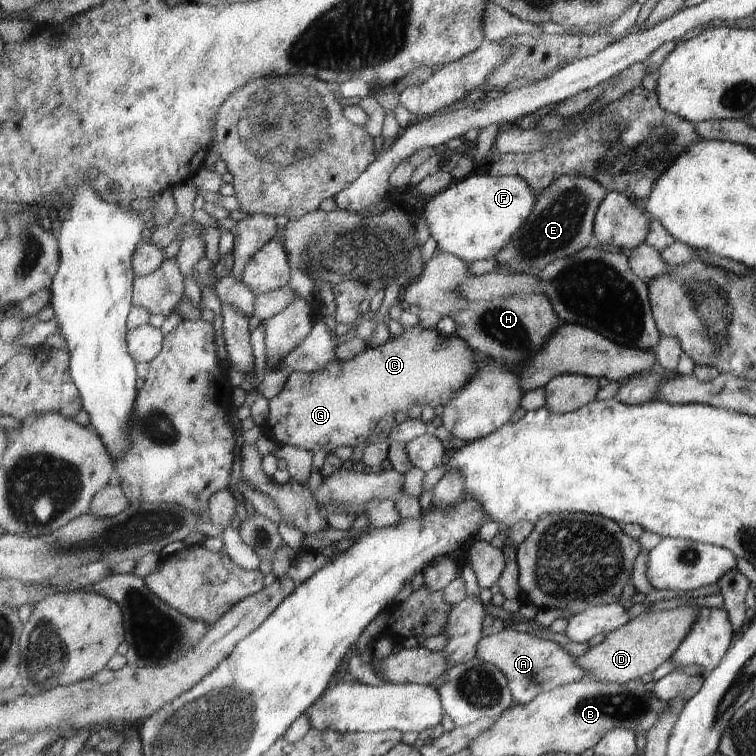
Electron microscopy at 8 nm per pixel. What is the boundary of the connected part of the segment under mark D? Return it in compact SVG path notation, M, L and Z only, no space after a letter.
M679 605L670 610L643 611L617 630L607 633L599 644L589 646L581 656L575 656L575 664L595 682L623 684L639 679L643 674L653 672L675 652L697 618L697 610L695 606Z

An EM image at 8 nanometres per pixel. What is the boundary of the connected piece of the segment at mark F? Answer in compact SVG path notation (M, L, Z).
M473 172L471 176L455 181L447 190L433 196L425 204L422 213L431 236L438 244L438 250L461 257L470 263L475 260L494 258L523 226L535 202L536 194L532 188L529 188L524 177L517 175L494 177L490 173Z

